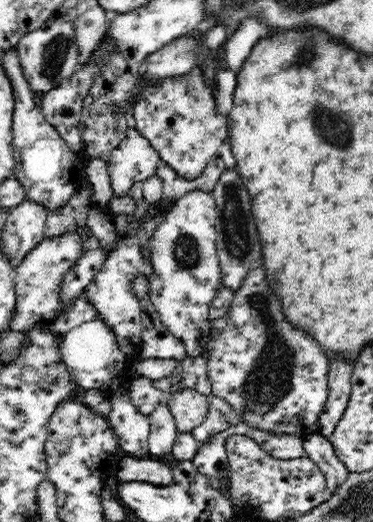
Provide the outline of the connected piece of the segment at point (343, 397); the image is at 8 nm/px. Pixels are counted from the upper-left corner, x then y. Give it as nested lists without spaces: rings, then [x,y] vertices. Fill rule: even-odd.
[[[333,357],[333,361],[330,361],[328,399],[325,400],[324,411],[320,413],[320,430],[318,431],[323,437],[331,436],[341,417],[344,416],[351,395],[352,373],[353,363],[345,361],[345,357],[341,357],[341,361]]]

